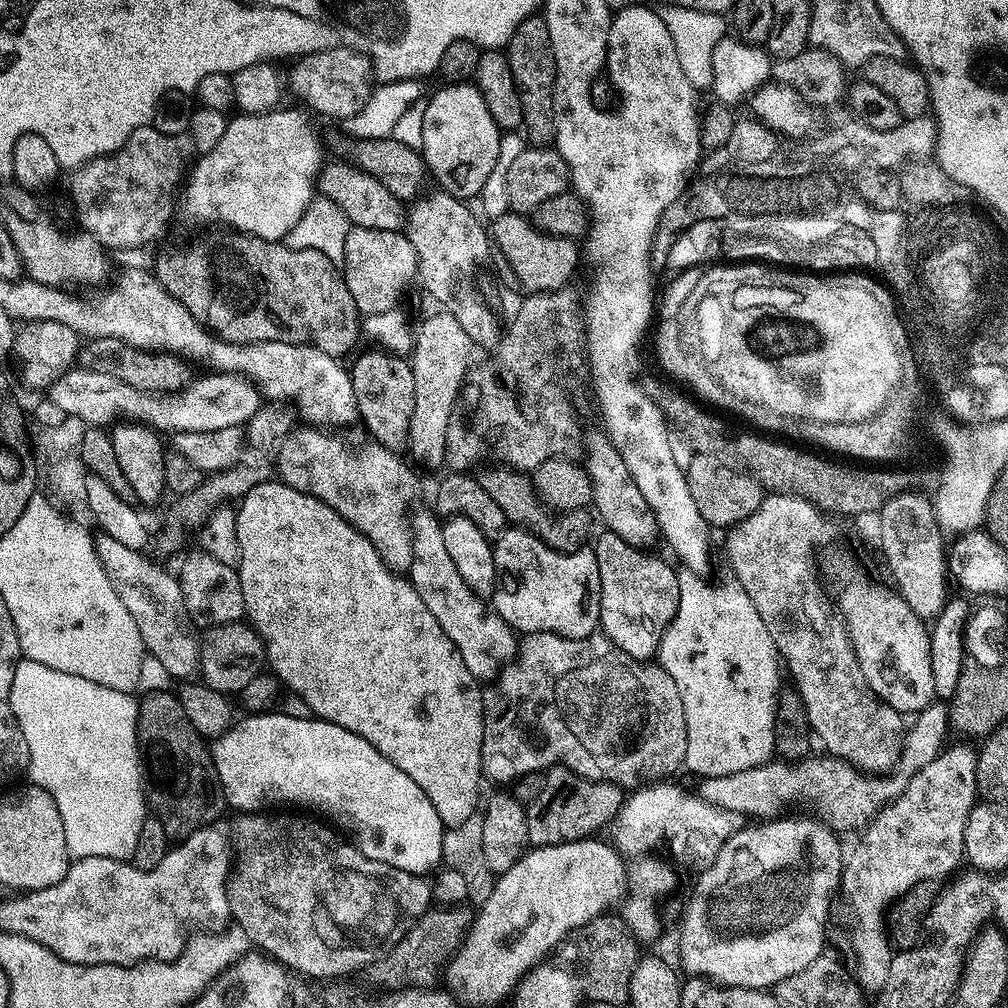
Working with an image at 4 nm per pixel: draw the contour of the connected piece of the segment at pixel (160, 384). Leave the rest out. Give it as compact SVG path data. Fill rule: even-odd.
M118 338L89 339L79 349L79 367L89 368L98 374L110 374L110 378L118 378L130 386L143 392L179 392L190 383L188 376L189 361L183 356L174 356L171 352L157 352L146 348L135 348Z

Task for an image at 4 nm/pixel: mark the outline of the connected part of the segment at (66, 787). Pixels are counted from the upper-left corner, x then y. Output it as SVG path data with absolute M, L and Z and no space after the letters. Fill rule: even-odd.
M21 659L14 674L11 702L22 734L26 734L26 746L30 746L28 772L31 775L36 775L35 787L45 788L54 798L54 802L58 806L58 814L62 814L62 826L68 835L69 853L76 858L82 856L105 856L115 860L124 860L131 857L138 843L139 831L142 830L146 817L146 780L142 775L142 757L136 734L137 697L127 692L114 690L110 686L102 686L98 682L90 682L86 678L78 678L74 674L62 674L62 670L50 670L50 666L42 666L42 662Z

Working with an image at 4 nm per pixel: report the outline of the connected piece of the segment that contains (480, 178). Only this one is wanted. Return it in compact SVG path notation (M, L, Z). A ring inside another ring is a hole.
M449 83L443 86L432 97L426 100L426 114L422 118L422 153L427 171L437 180L439 187L452 196L468 202L479 197L482 186L486 186L486 178L490 178L490 170L494 170L494 162L498 162L498 146L502 129L490 118L490 110L486 110L486 102L482 102L482 94L475 83Z

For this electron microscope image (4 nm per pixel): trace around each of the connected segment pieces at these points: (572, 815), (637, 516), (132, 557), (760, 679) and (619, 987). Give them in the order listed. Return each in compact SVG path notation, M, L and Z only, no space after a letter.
M568 768L547 769L548 781L542 786L542 794L527 805L528 843L537 848L586 840L597 835L599 828L615 821L624 807L625 789L605 780L588 780Z
M600 430L587 433L586 456L587 452L586 467L592 483L592 504L599 523L601 520L607 531L618 534L618 538L633 544L635 548L651 549L653 547L651 544L660 536L660 527L646 498L642 498L642 490L638 490L630 470L626 470L626 462L622 462L622 454L618 454L612 441Z
M100 534L95 537L95 541L98 558L102 562L106 574L111 578L118 598L122 598L122 606L126 606L126 610L130 610L130 618L134 618L134 626L138 626L138 634L142 634L145 653L158 658L158 662L162 662L162 666L166 666L169 677L191 677L193 675L191 672L195 673L200 666L200 640L198 632L196 636L197 625L188 615L184 605L179 579L173 573L171 576L162 565L155 564L148 554L129 550L127 546L122 546L122 542L118 542L110 536Z
M681 567L676 573L680 583L680 597L678 598L678 610L672 625L664 632L664 638L660 643L658 663L665 668L674 678L678 685L678 694L682 694L682 710L686 714L686 758L684 768L692 771L696 778L707 778L709 776L725 776L734 774L738 770L750 770L759 764L769 763L773 759L776 747L774 746L774 726L776 725L776 703L782 691L780 684L780 672L782 676L782 660L776 651L774 638L770 638L770 630L766 630L766 622L762 622L762 614L754 610L754 602L745 594L743 588L731 586L732 588L719 588L716 584L707 584L703 575L691 572L689 568Z
M601 914L595 916L590 922L586 922L581 928L576 929L562 945L562 953L569 960L567 963L574 969L578 977L578 988L592 1000L601 1000L604 1004L628 1004L630 994L630 974L634 974L636 961L642 955L641 945L638 943L635 934L626 926L623 915Z

